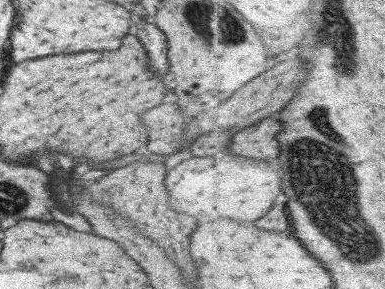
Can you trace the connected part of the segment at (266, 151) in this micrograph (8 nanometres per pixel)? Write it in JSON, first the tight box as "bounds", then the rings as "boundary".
{"bounds":[229,115,282,161],"boundary":[[[270,115],[236,133],[229,152],[243,158],[276,161],[280,154],[280,140],[277,136],[281,132],[282,124],[277,115]]]}

